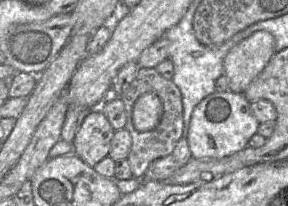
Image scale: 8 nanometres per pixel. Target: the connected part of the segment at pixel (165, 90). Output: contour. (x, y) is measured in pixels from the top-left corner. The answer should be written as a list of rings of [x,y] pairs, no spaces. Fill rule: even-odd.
[[[139,67],[135,79],[120,95],[126,112],[125,129],[130,133],[132,146],[128,161],[133,178],[142,179],[149,165],[156,159],[172,154],[177,142],[182,137],[183,131],[183,102],[182,94],[173,80],[160,75],[155,68]],[[153,92],[159,96],[163,104],[163,115],[158,125],[151,131],[139,132],[135,129],[132,120],[133,106],[136,100],[144,93]]]

